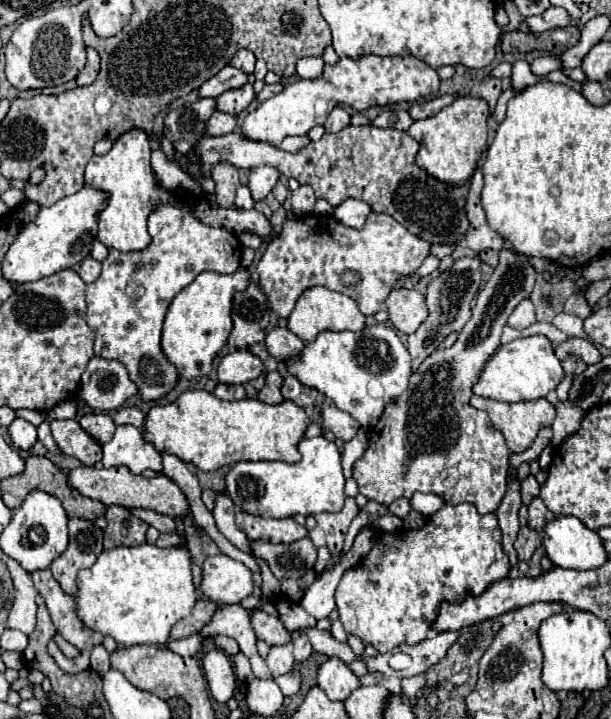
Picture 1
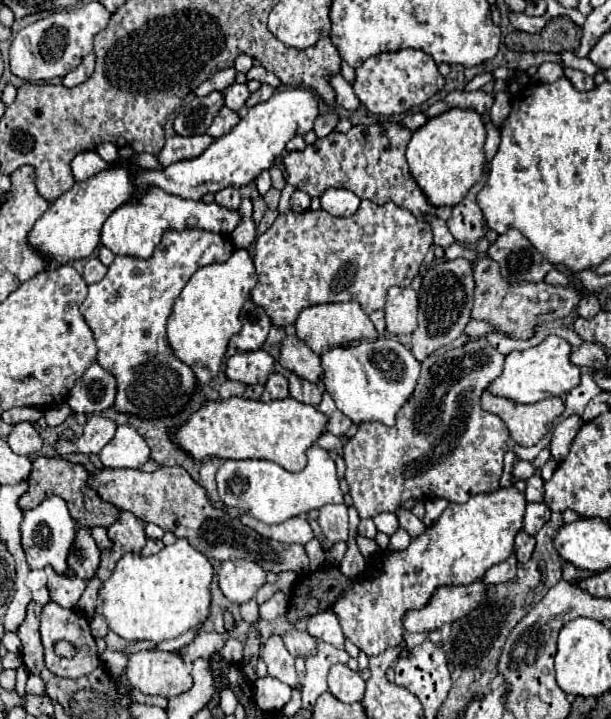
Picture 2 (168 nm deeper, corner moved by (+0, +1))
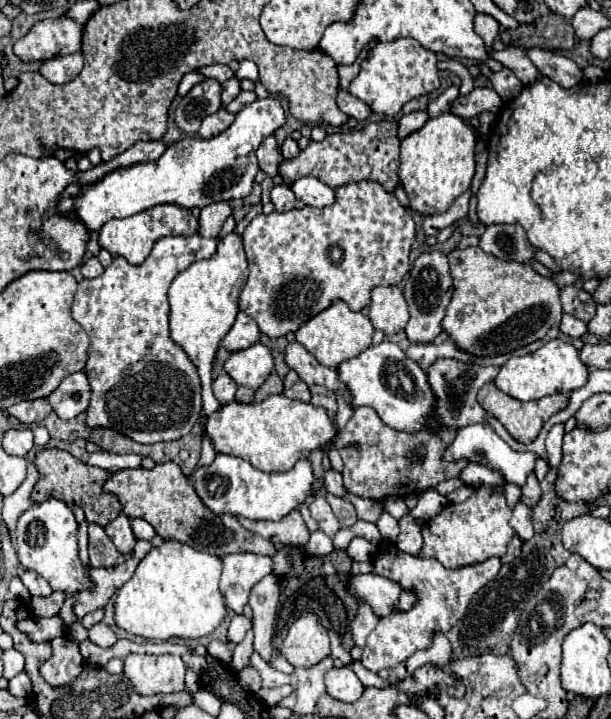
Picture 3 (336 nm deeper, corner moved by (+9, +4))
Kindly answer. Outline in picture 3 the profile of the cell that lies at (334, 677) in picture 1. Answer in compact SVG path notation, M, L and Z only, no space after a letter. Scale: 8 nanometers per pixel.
M347 666L331 668L325 674L325 686L333 698L343 702L357 702L363 694L363 684L355 676L355 672L349 670Z

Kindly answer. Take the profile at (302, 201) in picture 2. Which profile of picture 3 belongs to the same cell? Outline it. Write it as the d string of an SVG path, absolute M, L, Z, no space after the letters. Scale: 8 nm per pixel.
M281 184L271 190L271 202L275 204L277 212L289 212L295 208L295 194L285 184Z

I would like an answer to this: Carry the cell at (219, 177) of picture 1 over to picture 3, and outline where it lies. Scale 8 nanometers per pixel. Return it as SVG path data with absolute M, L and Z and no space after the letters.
M215 202L213 206L205 206L199 216L199 236L203 238L217 238L221 232L223 222L231 216L229 202Z

